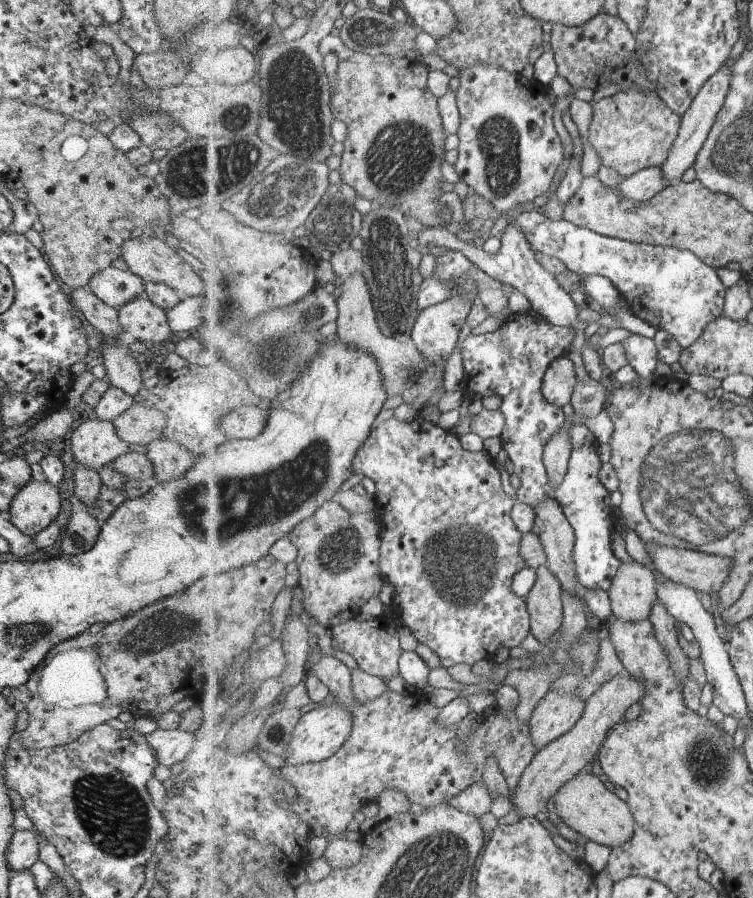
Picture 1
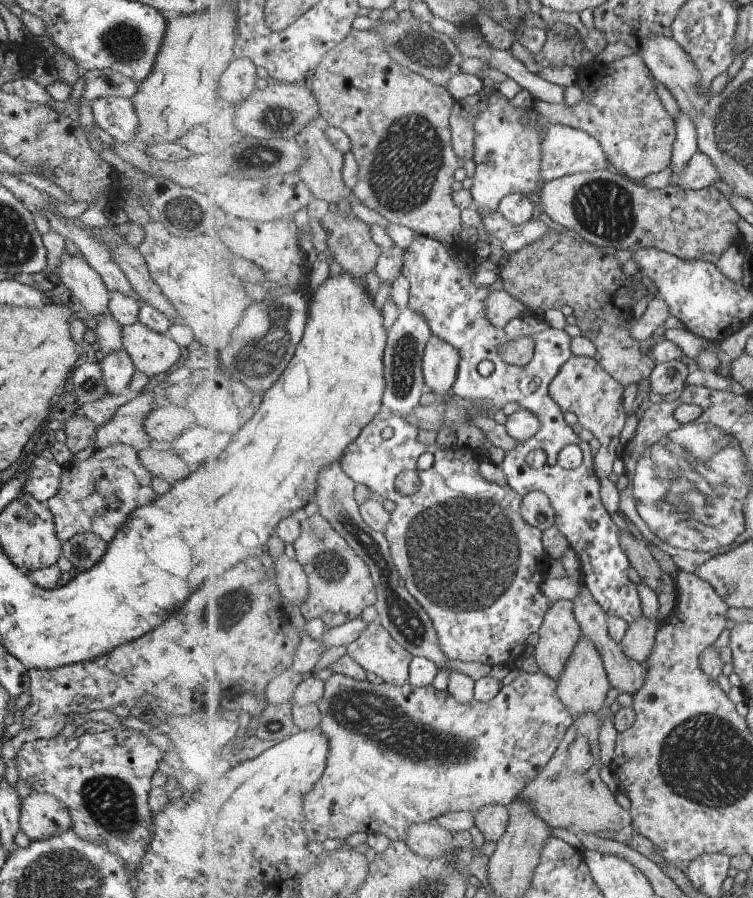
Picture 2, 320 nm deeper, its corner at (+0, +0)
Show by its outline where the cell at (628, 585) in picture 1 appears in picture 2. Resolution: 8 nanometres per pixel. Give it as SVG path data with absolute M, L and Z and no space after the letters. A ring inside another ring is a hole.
M644 616L629 623L627 634L621 640L625 654L639 663L647 661L653 652L653 648L655 648L655 640L658 635L657 628L660 628L661 623L656 618L649 619Z

